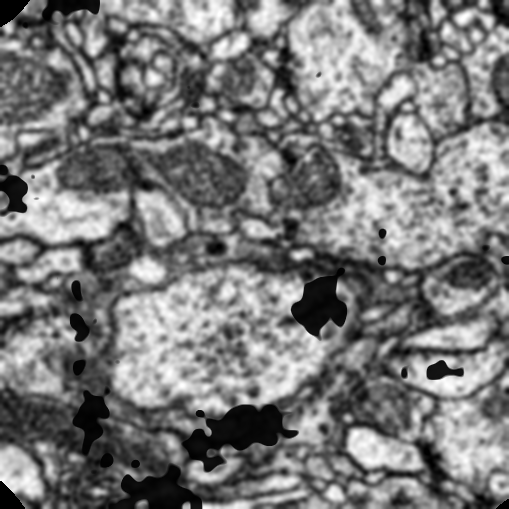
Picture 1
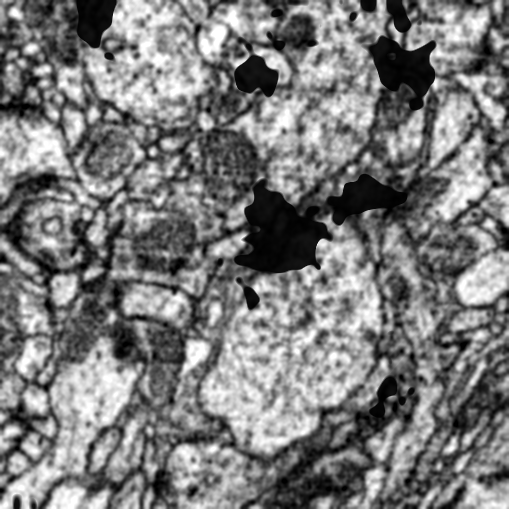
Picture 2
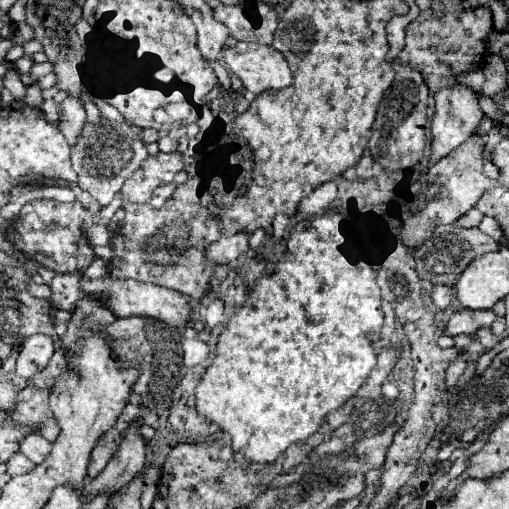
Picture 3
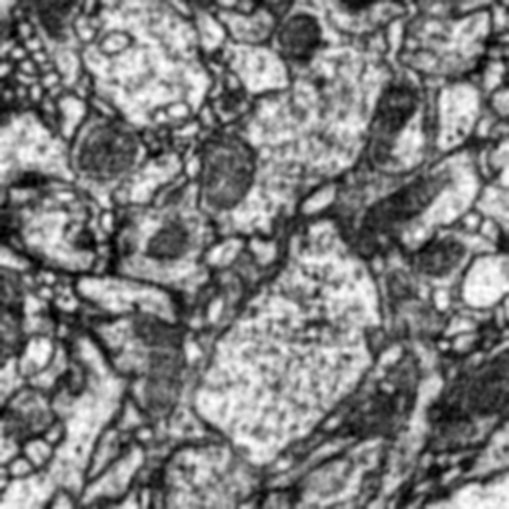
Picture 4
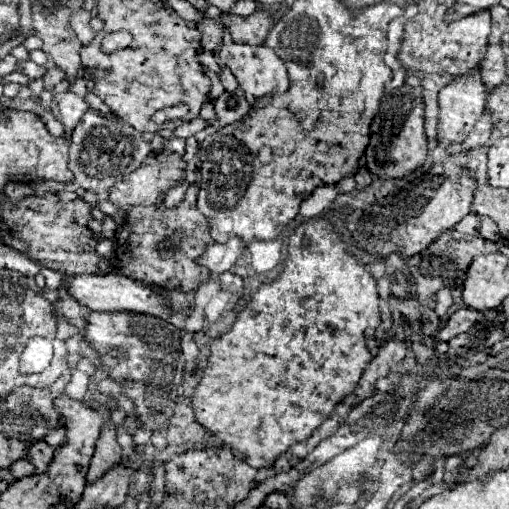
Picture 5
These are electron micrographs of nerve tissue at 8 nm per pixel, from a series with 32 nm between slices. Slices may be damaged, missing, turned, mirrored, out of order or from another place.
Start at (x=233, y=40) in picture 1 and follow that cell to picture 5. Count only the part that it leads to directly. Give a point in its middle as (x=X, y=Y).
(x=71, y=108)

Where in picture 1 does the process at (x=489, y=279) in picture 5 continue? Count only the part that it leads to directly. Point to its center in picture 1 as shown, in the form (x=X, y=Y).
(x=371, y=450)

